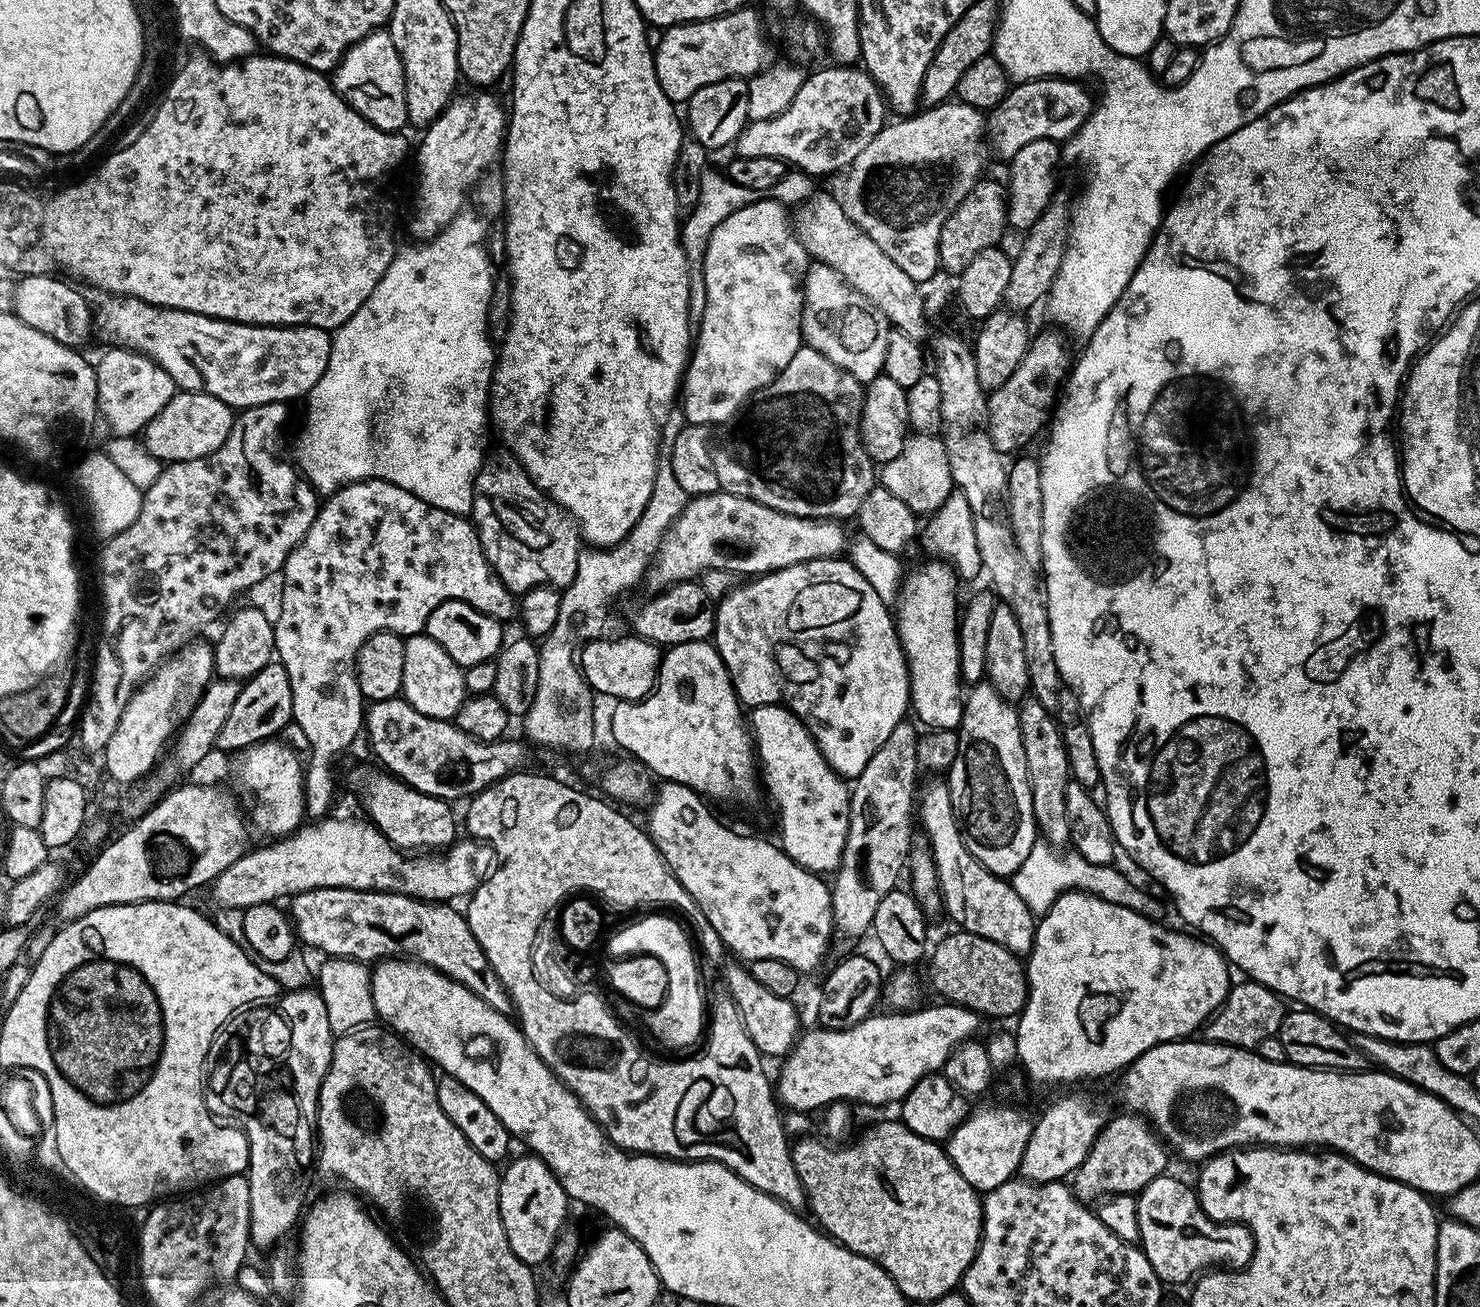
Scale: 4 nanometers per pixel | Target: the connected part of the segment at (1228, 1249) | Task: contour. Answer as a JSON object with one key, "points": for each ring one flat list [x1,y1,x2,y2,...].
{"points":[[1172,1175,1154,1178,1136,1196,1138,1242,1160,1282,1187,1285,1213,1268,1235,1270,1248,1265,1256,1249,1253,1232,1244,1224,1212,1220,1202,1210,1196,1190]]}

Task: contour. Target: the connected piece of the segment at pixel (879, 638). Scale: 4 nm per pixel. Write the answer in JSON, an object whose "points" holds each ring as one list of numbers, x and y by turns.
{"points":[[825,558,822,560,807,560,794,566,780,568,777,572,766,572,747,581,745,588,736,586,731,591,719,597,715,605,716,622,714,625,714,643,726,670,732,675,732,685,741,705,749,709,760,704,783,704,789,708,808,728,814,738,818,750,822,752,828,765,845,778,855,778,866,770,866,762,874,758,874,750,890,738,890,730,905,719,910,708,910,693,908,690,908,662,900,648,900,639,896,633,896,622,889,605,878,594,874,594,874,586,858,574,858,570,848,558]]}

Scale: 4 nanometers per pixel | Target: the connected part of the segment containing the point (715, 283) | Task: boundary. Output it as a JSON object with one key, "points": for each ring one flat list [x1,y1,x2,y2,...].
{"points":[[759,198,755,202,753,202,753,204,742,207,742,209,737,210,736,213,733,213,732,215,730,215,730,217,722,221,722,223,718,225,715,231,713,231,713,233,711,234,711,237,708,241,708,246,705,250,704,268,703,268,705,276,705,284,706,284,706,310,704,317,702,317,702,324,698,328,698,333,694,342,694,347,691,349,690,359,682,381,682,404,684,400,684,408,688,414,689,418,688,422,691,425,693,424,719,424,721,426,727,425,729,423,727,420,730,419,731,416,734,415,735,412,738,411,739,408,742,407,744,403,746,403,745,405,747,405,749,401,753,399,753,397,755,397,757,394,763,393,764,389,768,387,768,383,771,380,774,380,782,370,786,370,786,366,790,362,790,358,794,358,794,354,798,351,800,347,802,347,802,333,804,331,804,275,806,275,806,273,809,270,810,257,808,255,808,251,804,249,804,241,798,235,797,229,794,227,794,220,792,224,792,216,788,212,791,212,789,205,784,204,782,201,778,199]]}

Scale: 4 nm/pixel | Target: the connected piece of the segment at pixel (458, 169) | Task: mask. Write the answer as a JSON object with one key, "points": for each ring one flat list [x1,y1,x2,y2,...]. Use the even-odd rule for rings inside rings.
{"points":[[472,90,469,96,463,96,463,94,457,95,453,100,451,100,446,106,446,110,440,117,437,118,434,123,429,124,427,128,423,129,422,136,424,136,424,141,420,144,420,189,415,189,414,192,414,204,416,200,416,221,412,224,412,237,411,239,416,242,423,242,425,240,432,240,439,232,443,231,445,227,457,215,460,211,464,209,464,205,468,203,475,187,480,183,481,180,485,179,488,167,492,163,499,161,502,156,502,149,504,146,504,137,506,135,506,108,499,104,494,97,491,96,491,91,488,90]]}

